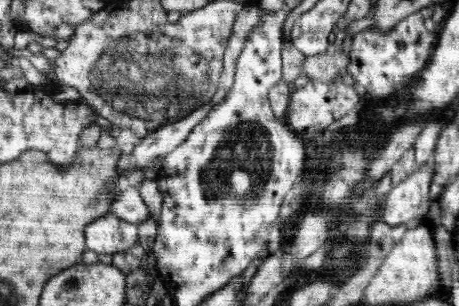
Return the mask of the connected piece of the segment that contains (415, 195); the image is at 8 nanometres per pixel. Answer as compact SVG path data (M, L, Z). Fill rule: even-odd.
M419 165L405 180L393 186L383 200L380 219L392 227L421 222L429 208L429 186L433 174L434 166Z

